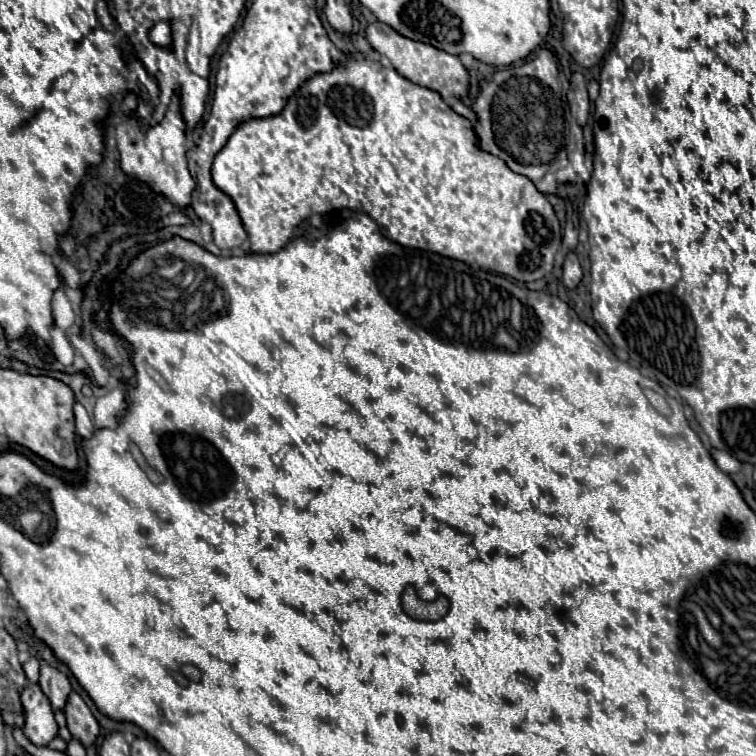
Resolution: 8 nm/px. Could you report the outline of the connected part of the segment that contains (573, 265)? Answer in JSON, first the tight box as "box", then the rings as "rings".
{"box":[564,251,582,287],"rings":[[[568,251],[566,259],[564,259],[564,285],[566,287],[576,287],[582,279],[582,269],[580,269],[580,261],[576,251]]]}

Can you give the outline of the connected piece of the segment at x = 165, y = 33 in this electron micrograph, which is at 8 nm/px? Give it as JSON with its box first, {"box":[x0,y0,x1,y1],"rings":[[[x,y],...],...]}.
{"box":[150,23,170,47],"rings":[[[158,23],[152,27],[150,31],[150,41],[160,45],[160,47],[168,47],[170,45],[170,29],[168,29],[168,23]]]}

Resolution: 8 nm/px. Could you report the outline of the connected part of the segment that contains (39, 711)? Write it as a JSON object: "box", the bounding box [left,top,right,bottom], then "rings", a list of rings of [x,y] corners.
{"box":[20,685,58,745],"rings":[[[26,685],[20,693],[24,707],[24,735],[34,745],[48,745],[58,735],[58,725],[48,697],[44,697],[40,685]]]}

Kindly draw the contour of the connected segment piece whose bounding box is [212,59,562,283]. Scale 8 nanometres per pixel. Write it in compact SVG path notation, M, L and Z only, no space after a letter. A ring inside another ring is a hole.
M348 59L344 65L338 65L332 73L320 73L320 75L308 79L288 99L288 103L286 103L286 107L282 109L280 115L266 117L266 119L252 119L252 121L246 121L244 125L240 125L232 133L232 137L228 139L224 149L214 159L212 181L236 205L240 221L242 221L242 225L248 233L250 251L254 251L254 253L276 253L276 251L280 251L292 239L294 229L304 219L312 217L312 213L314 215L326 215L334 209L350 209L350 211L360 211L360 213L370 215L380 225L380 231L388 239L400 243L402 247L432 251L432 253L438 253L438 255L444 255L444 257L450 257L450 259L458 259L458 261L464 261L464 263L476 263L482 269L490 269L490 271L496 271L500 275L506 275L506 277L512 277L512 279L524 281L524 283L544 279L548 273L552 273L554 255L556 255L556 251L562 243L560 223L558 223L558 217L556 217L552 205L534 187L534 183L528 177L512 173L504 165L504 161L500 161L498 157L492 157L490 153L482 153L474 145L472 123L466 117L454 113L442 101L442 97L436 91L420 87L420 85L412 83L410 79L402 77L396 69L382 67L378 61L372 61L372 59L360 59L360 61Z

